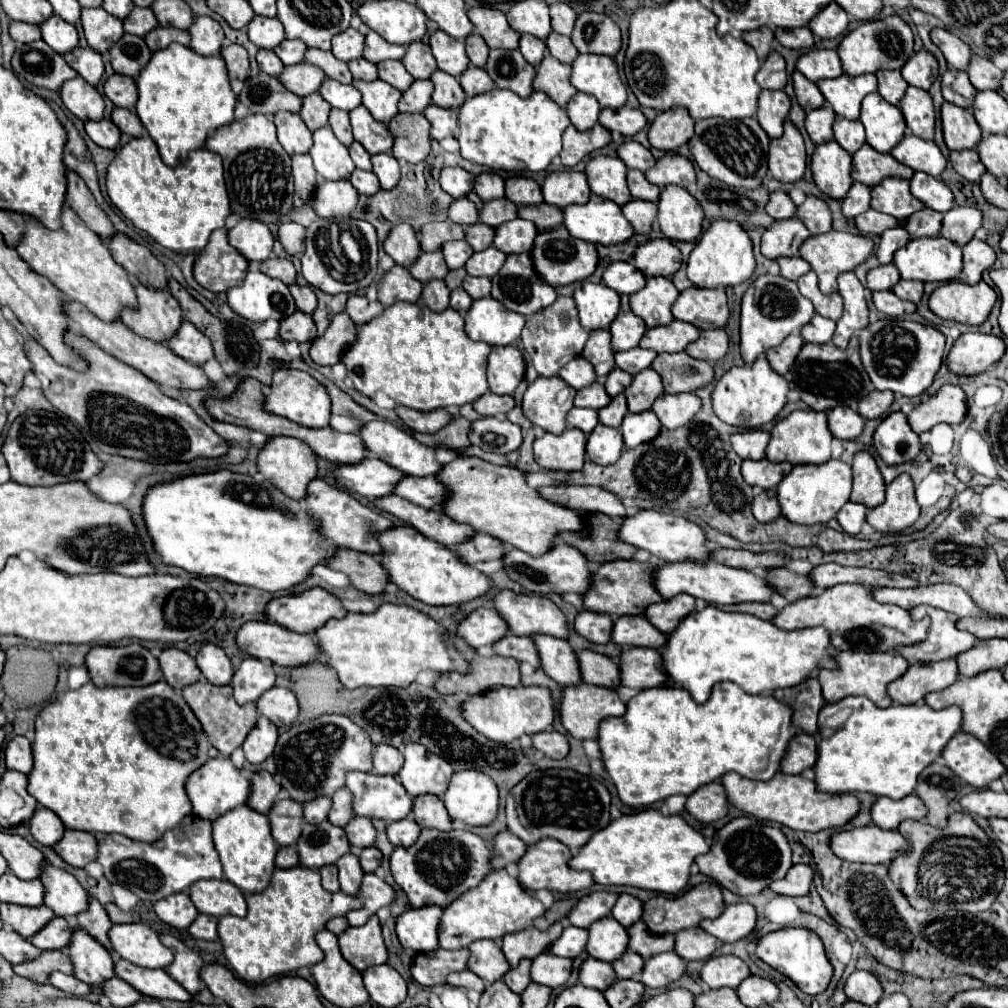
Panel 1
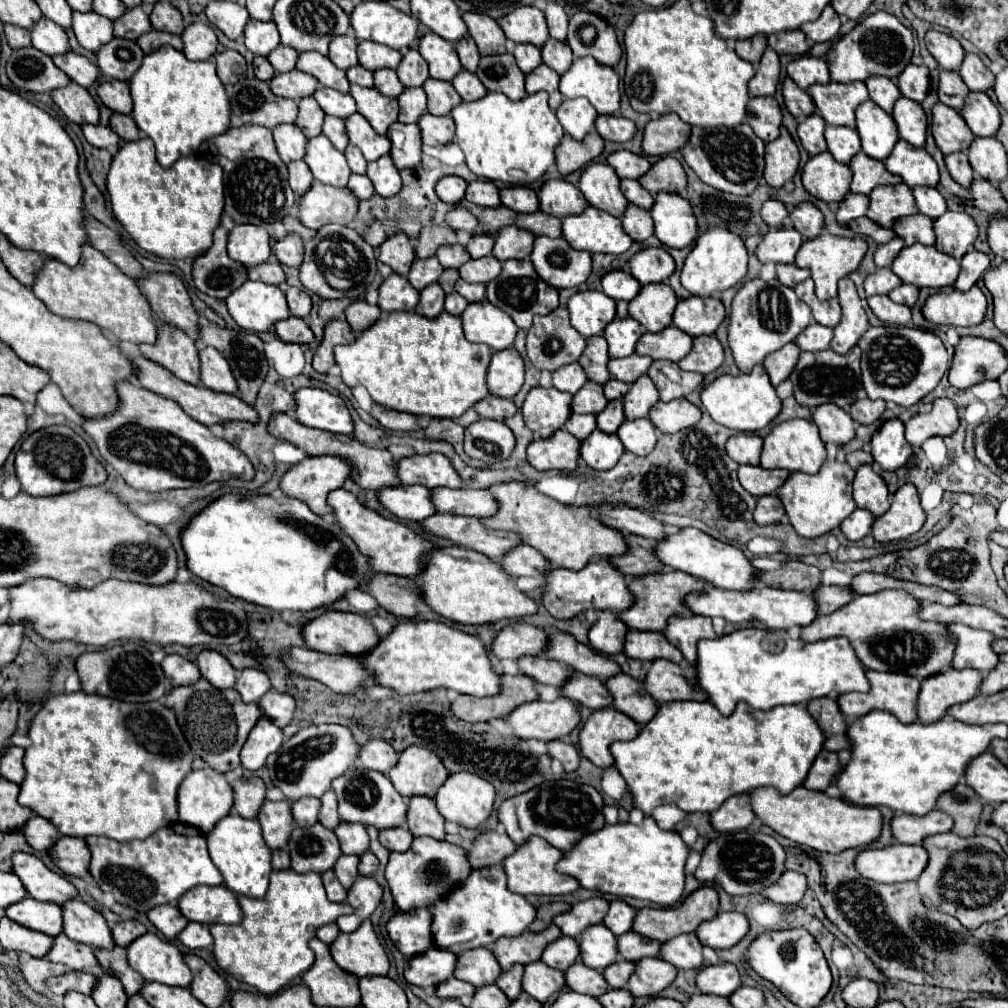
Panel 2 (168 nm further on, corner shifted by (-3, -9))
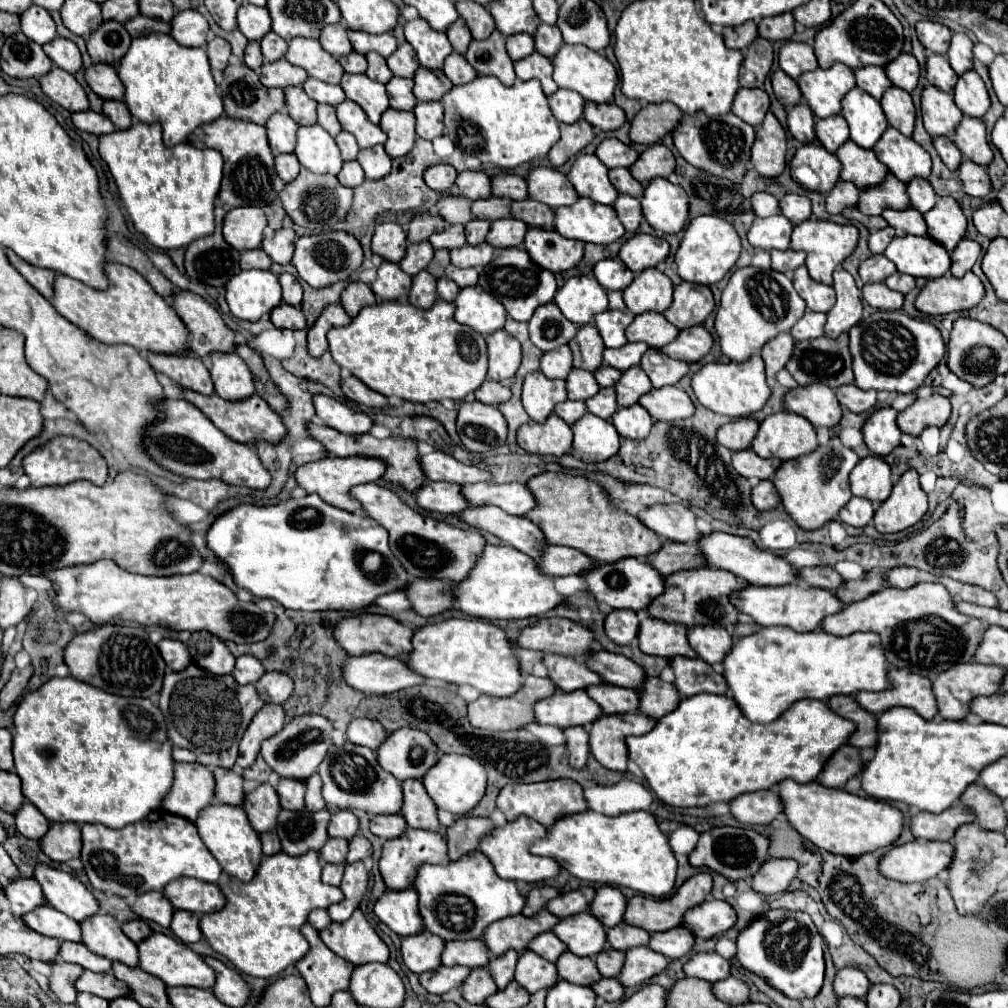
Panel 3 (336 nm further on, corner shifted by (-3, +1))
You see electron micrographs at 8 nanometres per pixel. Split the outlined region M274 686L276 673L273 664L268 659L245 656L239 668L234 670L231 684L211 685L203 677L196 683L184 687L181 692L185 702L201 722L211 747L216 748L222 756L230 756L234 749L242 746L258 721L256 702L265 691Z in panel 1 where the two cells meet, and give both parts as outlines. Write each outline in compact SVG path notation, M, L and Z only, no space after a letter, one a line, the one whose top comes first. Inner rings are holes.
M245 656L234 670L231 687L239 705L256 704L261 695L276 686L276 673L268 659Z
M204 677L196 683L182 689L185 702L201 722L206 736L211 742L211 747L216 748L220 755L230 756L234 749L242 746L245 738L252 732L253 726L258 721L259 712L256 704L239 705L234 700L234 691L229 685L211 685Z

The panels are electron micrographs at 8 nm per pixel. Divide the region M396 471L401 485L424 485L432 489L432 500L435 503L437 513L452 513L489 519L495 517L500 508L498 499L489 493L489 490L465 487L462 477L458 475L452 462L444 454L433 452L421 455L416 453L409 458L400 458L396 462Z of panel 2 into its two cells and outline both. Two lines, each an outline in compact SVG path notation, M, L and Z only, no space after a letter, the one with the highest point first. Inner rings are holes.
M437 452L425 455L416 453L409 458L400 458L396 462L396 471L401 485L424 485L430 489L457 489L464 486L452 462Z
M465 486L457 489L432 489L432 500L437 513L452 513L480 519L495 517L500 508L498 499L489 493L489 490Z

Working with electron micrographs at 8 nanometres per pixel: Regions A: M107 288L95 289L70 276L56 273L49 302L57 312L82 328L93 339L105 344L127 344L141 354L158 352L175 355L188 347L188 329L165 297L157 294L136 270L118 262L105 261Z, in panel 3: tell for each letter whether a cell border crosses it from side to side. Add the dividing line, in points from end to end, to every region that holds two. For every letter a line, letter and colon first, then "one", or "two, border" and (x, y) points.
A: one

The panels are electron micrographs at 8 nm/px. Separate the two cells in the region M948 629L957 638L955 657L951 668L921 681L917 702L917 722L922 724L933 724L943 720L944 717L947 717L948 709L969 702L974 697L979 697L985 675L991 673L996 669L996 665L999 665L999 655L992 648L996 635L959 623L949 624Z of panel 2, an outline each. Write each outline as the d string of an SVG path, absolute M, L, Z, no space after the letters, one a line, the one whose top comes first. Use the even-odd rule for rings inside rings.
M959 623L949 624L948 629L957 638L952 667L979 670L985 675L996 669L999 655L992 648L996 635Z
M954 667L947 668L945 672L925 678L921 681L921 690L917 702L917 722L933 724L947 717L948 709L955 705L969 702L974 697L981 695L981 685L985 674L974 669L958 670Z

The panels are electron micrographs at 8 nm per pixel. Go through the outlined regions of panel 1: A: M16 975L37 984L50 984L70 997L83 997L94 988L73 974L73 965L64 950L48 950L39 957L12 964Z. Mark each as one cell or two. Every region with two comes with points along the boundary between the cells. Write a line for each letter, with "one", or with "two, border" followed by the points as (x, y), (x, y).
A: two, border (71, 974), (54, 970), (48, 977), (48, 983)

